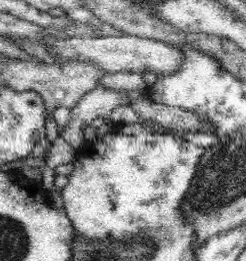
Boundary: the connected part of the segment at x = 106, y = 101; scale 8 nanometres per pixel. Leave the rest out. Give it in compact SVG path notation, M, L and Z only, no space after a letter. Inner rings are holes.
M97 86L71 109L70 120L65 128L59 133L69 145L79 149L85 142L83 129L89 127L97 117L109 118L112 110L121 106L131 107L129 104L130 91L124 89L105 89Z

